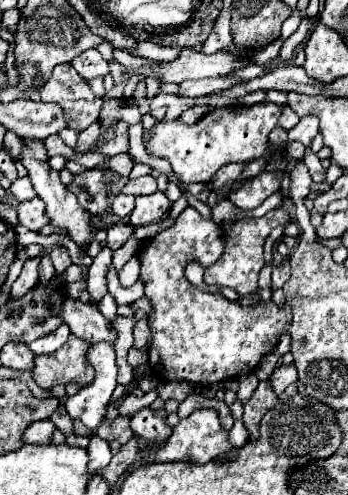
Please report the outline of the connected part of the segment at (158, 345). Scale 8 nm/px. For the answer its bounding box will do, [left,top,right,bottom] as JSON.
[138,206,292,388]

